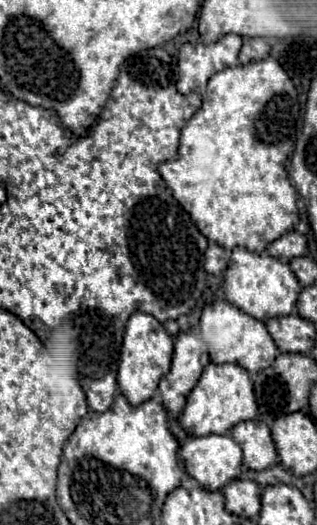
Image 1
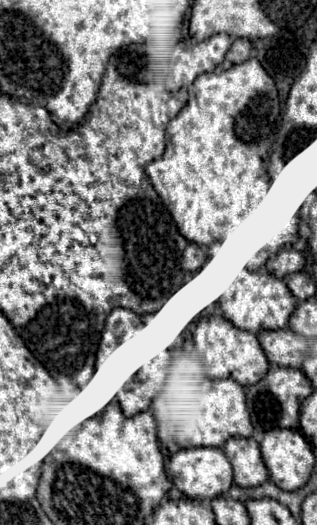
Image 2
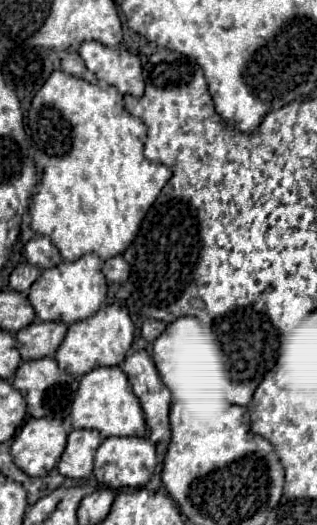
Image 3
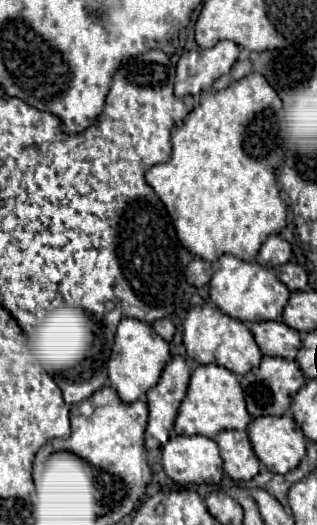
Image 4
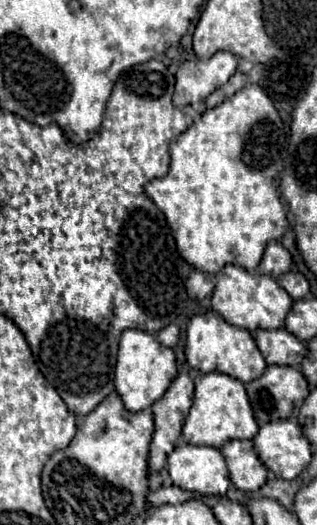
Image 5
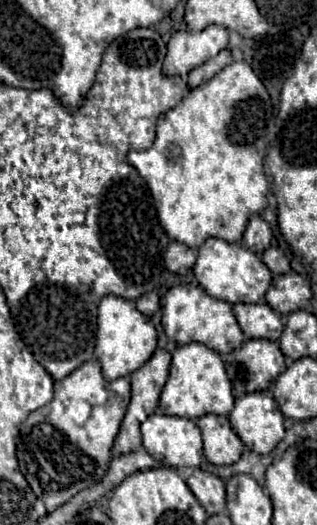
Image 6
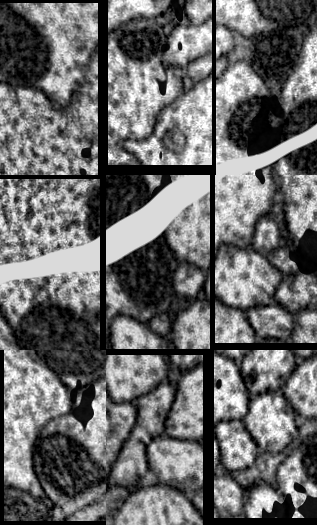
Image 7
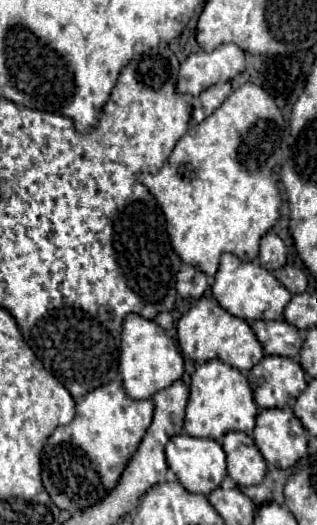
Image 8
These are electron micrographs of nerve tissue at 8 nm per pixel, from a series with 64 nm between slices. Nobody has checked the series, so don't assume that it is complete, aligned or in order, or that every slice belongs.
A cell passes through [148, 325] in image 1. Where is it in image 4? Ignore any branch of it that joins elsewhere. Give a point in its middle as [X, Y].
[139, 356]

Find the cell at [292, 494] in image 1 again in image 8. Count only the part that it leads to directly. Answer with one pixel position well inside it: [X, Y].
[273, 523]

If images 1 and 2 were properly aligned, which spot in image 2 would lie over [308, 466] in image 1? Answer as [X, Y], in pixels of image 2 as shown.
[298, 484]

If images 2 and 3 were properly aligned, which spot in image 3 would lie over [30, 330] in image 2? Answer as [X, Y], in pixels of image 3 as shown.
[277, 339]

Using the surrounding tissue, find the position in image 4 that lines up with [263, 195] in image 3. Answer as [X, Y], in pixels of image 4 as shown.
[53, 195]

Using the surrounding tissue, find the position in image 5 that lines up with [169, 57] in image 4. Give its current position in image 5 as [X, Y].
[167, 67]

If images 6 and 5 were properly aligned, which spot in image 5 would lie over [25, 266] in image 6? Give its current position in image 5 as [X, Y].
[44, 302]

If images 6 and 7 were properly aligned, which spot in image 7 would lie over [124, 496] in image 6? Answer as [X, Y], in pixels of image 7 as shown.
[128, 515]

